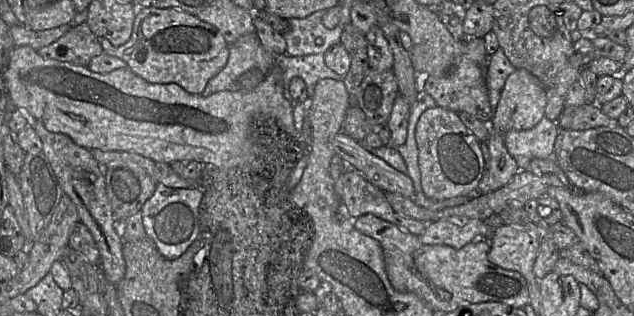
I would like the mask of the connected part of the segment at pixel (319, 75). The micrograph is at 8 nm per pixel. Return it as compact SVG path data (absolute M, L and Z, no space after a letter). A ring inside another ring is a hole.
M323 53L303 56L280 54L275 56L274 65L278 67L282 73L284 95L286 99L292 103L293 98L289 88L290 82L294 77L300 77L304 80L308 99L312 98L315 86L319 80L332 78L344 81L344 76L337 74L325 64Z

